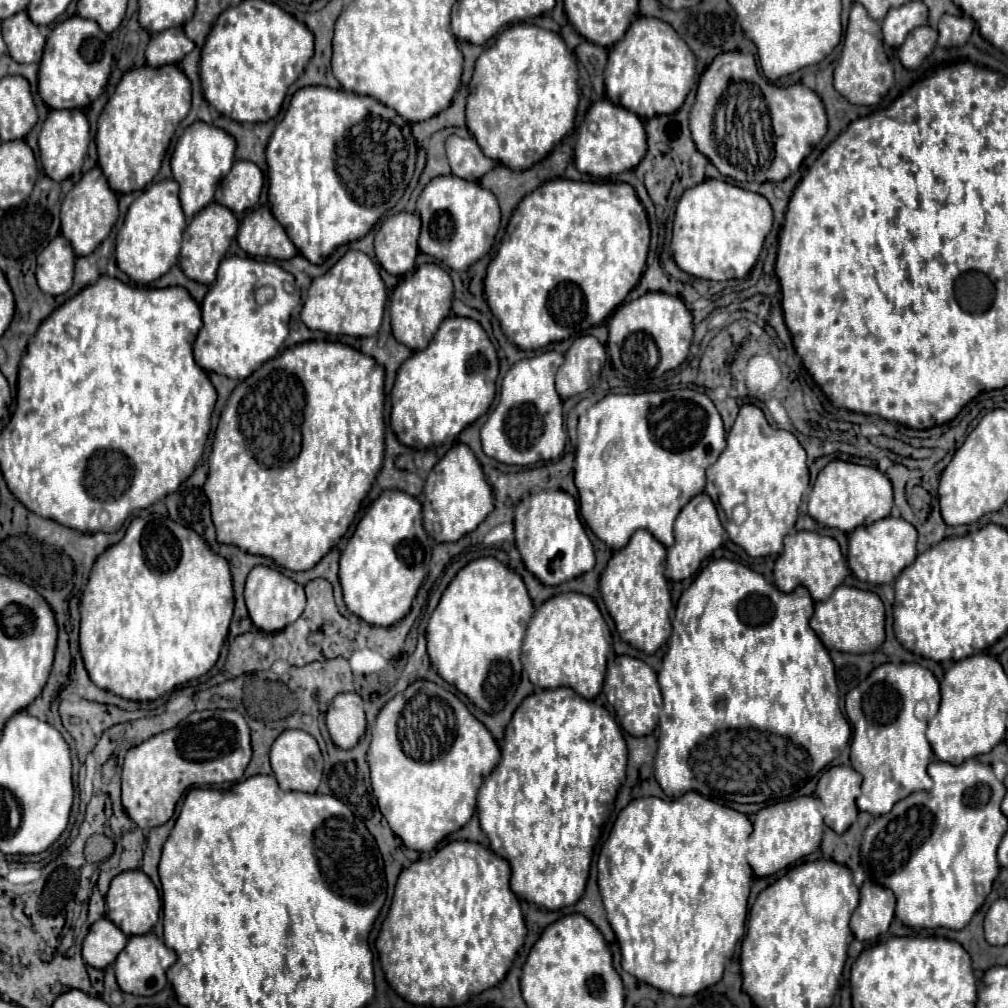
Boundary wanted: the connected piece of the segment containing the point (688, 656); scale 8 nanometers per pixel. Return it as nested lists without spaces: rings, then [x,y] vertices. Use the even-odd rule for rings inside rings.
[[[712,560],[708,562],[696,580],[690,584],[688,590],[682,592],[678,606],[672,618],[672,632],[668,640],[668,652],[662,660],[662,670],[658,672],[658,682],[662,690],[663,710],[654,736],[658,747],[656,762],[654,762],[654,776],[666,796],[678,798],[684,792],[698,792],[700,796],[728,804],[752,804],[752,802],[782,802],[792,798],[810,778],[814,778],[824,766],[828,766],[848,744],[850,740],[850,724],[842,716],[838,708],[838,686],[836,686],[835,666],[830,660],[828,650],[816,638],[814,630],[810,628],[810,618],[814,614],[814,600],[806,592],[806,588],[796,588],[792,594],[780,592],[774,584],[766,582],[762,574],[732,562],[732,560]]]

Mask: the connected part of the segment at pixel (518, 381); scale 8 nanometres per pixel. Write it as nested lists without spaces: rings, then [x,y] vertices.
[[[548,350],[534,358],[516,362],[502,380],[500,404],[488,416],[480,430],[482,450],[486,456],[508,466],[532,466],[536,462],[556,460],[566,444],[562,400],[554,388],[556,370],[562,366],[564,356]]]

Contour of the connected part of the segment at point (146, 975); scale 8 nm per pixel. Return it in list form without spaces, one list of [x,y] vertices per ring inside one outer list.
[[[154,934],[144,936],[132,936],[128,938],[126,948],[118,954],[114,962],[116,980],[122,992],[134,994],[134,996],[154,996],[166,986],[166,970],[176,962],[176,952],[168,948],[160,938]]]

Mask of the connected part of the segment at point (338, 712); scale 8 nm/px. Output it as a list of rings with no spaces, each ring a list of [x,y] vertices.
[[[356,692],[338,694],[326,712],[326,726],[336,748],[354,748],[366,732],[362,698]]]

